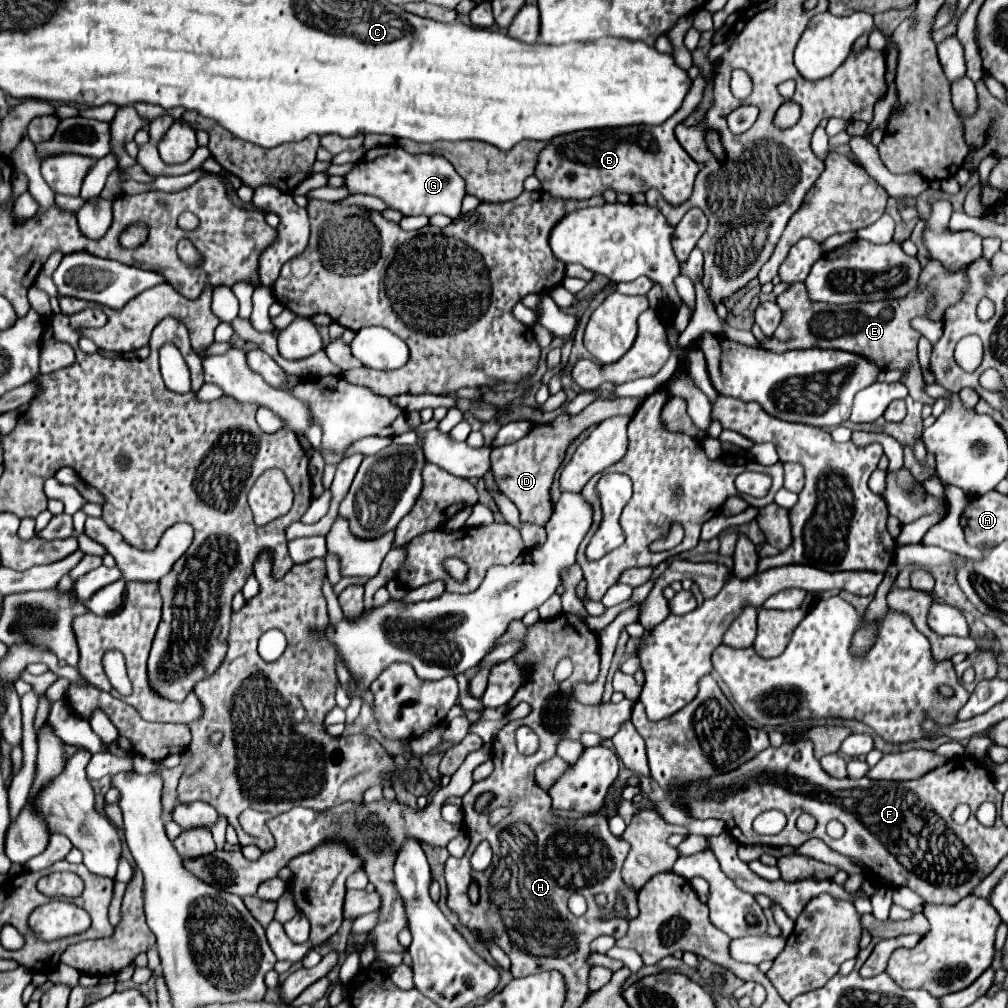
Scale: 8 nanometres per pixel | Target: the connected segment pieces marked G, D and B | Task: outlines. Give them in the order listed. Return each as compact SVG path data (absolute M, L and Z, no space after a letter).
M397 144L371 148L363 160L359 160L345 176L345 188L349 194L369 194L381 198L387 208L401 212L403 216L433 216L445 214L457 218L461 214L461 200L465 196L465 182L455 172L451 162L443 156L409 154Z
M613 398L613 400L595 400L577 416L559 416L551 426L539 424L535 426L527 436L523 436L519 442L499 446L491 450L491 472L495 480L505 480L505 496L519 508L521 520L535 522L545 526L553 506L549 500L549 488L553 482L553 476L557 468L561 466L565 458L565 450L573 438L577 438L590 426L597 426L599 422L611 418L611 416L633 416L639 408L639 398Z
M699 74L683 102L683 108L675 112L669 120L659 126L625 126L625 128L603 128L603 130L583 130L571 132L567 136L555 136L547 142L535 166L535 176L541 182L543 192L559 196L561 200L587 200L607 190L615 194L639 194L647 190L659 190L659 194L671 204L683 204L691 192L693 182L699 172L699 164L693 162L687 152L675 140L675 126L681 124L693 108L701 102L703 90L707 86L707 76Z

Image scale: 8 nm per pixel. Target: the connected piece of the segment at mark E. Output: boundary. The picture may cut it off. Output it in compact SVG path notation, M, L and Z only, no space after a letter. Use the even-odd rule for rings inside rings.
M929 260L921 272L919 286L915 292L911 292L903 300L881 300L881 302L865 302L865 304L819 304L813 302L807 296L807 288L803 282L795 282L785 294L777 296L779 308L783 310L783 320L775 334L763 342L767 350L773 352L787 352L795 348L839 348L847 352L859 352L879 364L883 370L891 368L907 368L909 374L901 380L907 388L913 400L921 404L933 404L933 398L925 392L925 380L917 362L917 342L921 334L911 326L913 318L927 318L931 322L943 320L943 312L947 306L959 302L963 298L963 292L967 290L967 270L955 272L943 272L943 264L935 264L935 260ZM931 292L935 292L935 312L927 312L927 304L931 302Z

